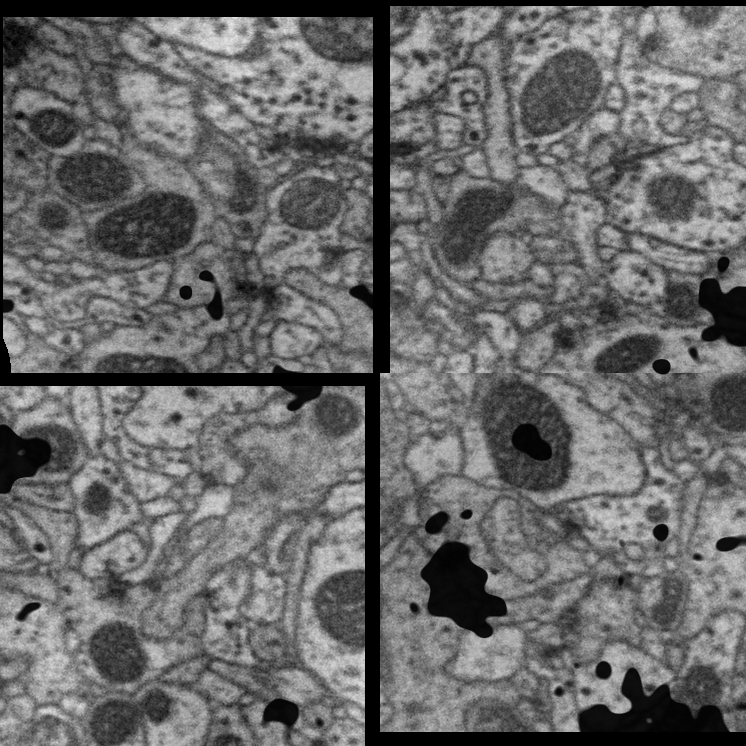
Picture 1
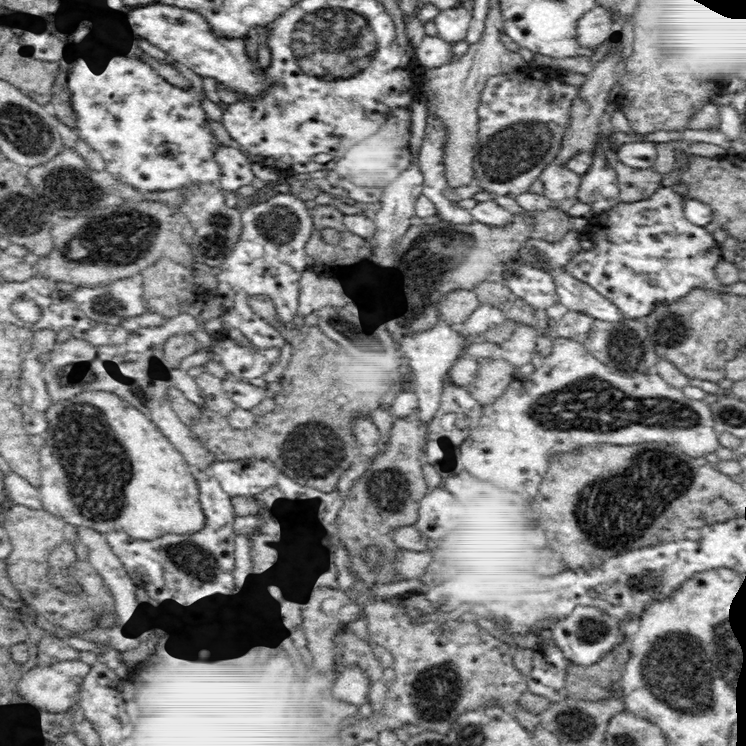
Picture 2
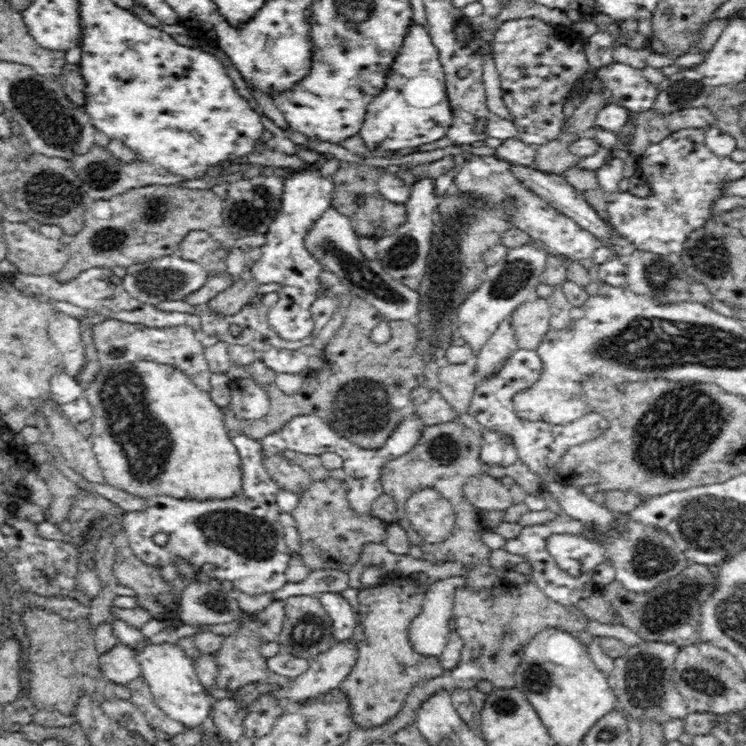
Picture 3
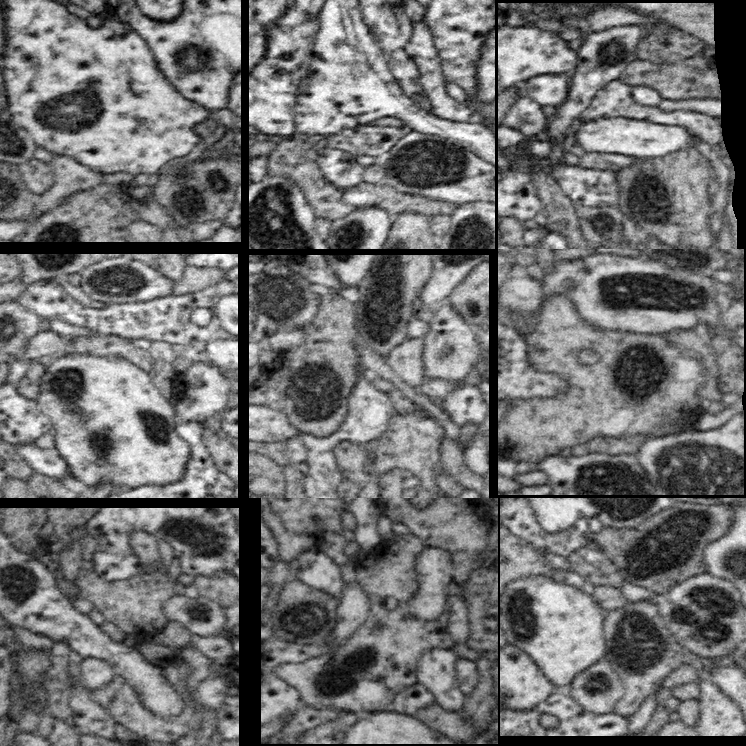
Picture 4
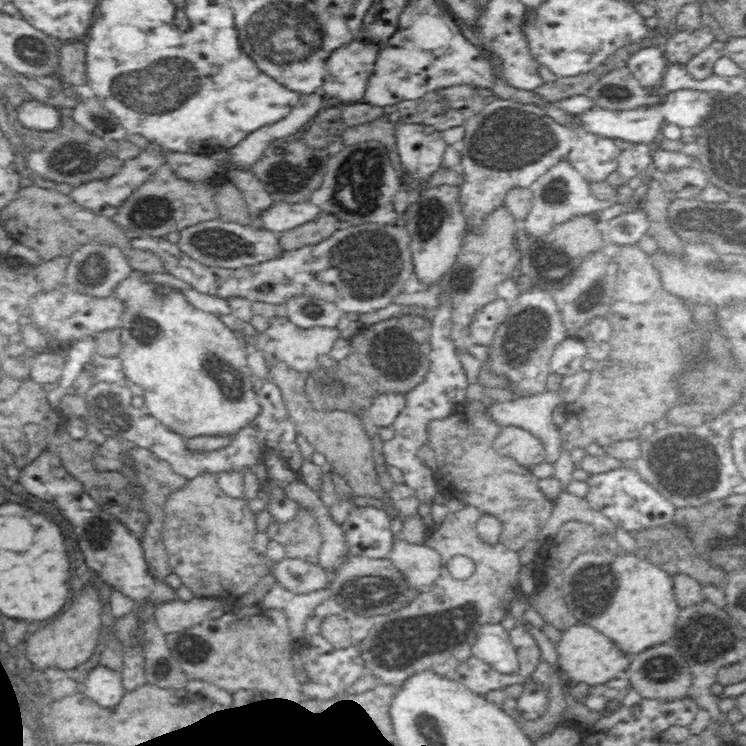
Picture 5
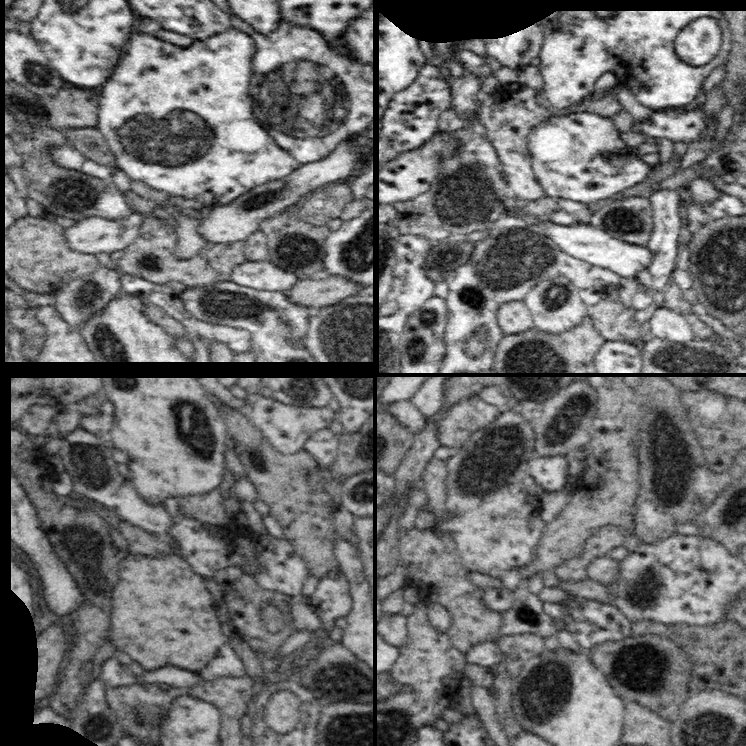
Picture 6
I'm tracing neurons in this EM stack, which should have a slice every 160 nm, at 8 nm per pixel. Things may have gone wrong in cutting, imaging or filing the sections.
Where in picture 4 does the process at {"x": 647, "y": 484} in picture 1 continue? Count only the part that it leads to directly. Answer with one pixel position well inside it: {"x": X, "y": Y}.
{"x": 197, "y": 519}

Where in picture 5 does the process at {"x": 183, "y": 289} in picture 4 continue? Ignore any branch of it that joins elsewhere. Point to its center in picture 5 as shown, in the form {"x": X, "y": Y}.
{"x": 311, "y": 234}

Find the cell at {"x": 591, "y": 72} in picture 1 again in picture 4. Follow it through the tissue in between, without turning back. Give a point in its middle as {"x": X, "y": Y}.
{"x": 460, "y": 21}

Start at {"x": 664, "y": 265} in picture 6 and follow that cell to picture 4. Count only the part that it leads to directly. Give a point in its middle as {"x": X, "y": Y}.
{"x": 547, "y": 90}

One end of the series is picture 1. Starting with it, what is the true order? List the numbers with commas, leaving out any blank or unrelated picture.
1, 2, 3, 4, 5, 6

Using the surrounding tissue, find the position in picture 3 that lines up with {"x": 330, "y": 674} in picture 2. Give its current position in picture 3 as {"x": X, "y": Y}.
{"x": 393, "y": 632}

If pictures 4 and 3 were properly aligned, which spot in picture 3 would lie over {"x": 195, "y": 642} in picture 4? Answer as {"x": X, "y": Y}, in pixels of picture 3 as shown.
{"x": 222, "y": 641}

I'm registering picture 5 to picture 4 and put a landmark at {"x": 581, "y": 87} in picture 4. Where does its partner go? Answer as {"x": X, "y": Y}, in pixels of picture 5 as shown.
{"x": 670, "y": 58}

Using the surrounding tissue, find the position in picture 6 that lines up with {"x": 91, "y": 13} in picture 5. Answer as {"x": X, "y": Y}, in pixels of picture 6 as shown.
{"x": 112, "y": 52}

